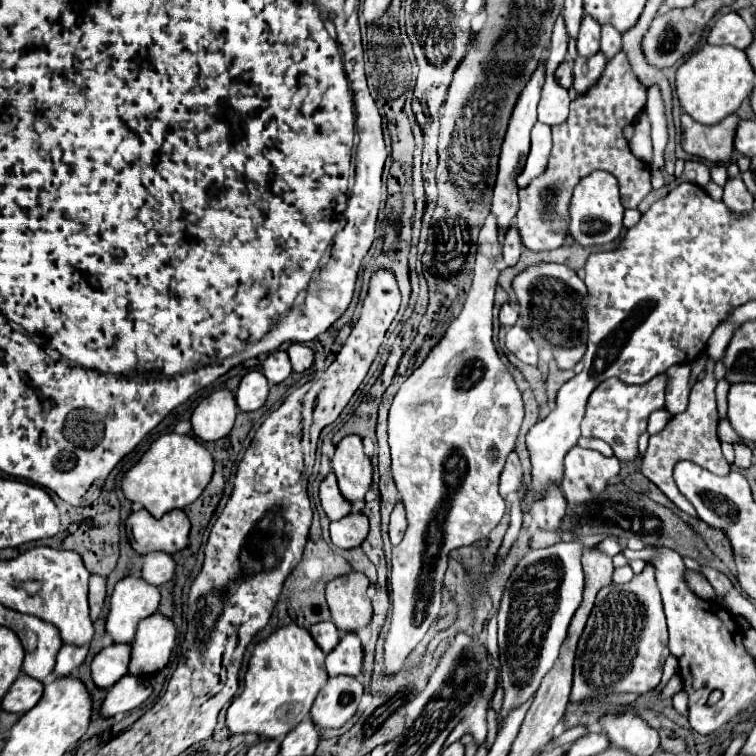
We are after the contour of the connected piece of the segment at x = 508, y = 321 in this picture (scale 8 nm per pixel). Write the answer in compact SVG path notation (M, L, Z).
M504 303L502 309L500 309L500 323L502 323L504 327L512 327L512 325L516 323L516 319L518 319L518 313L512 311L512 309Z

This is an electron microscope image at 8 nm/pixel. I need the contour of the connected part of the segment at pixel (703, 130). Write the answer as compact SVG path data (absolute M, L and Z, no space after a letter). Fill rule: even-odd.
M682 113L682 147L686 153L712 163L730 163L734 151L734 135L740 117L726 117L720 125L696 123L690 115Z

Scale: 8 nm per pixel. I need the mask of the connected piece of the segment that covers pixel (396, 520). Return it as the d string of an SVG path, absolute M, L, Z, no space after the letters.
M398 503L396 509L390 515L390 529L388 529L388 533L390 533L392 545L398 545L402 541L404 531L406 531L406 513L404 513L402 503Z

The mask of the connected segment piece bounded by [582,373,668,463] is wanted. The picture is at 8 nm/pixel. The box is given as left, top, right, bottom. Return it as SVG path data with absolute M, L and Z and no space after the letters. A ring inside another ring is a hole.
M666 373L656 375L652 381L644 385L628 385L620 379L606 379L602 385L596 387L592 399L588 399L586 417L582 421L582 435L606 441L614 449L614 457L618 461L634 461L634 457L638 455L638 437L646 431L650 413L666 407L666 385Z

